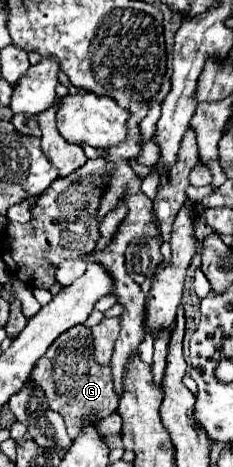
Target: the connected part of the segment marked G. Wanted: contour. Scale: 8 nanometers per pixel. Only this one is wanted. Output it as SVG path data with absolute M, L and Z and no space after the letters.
M83 325L65 331L65 335L53 341L53 347L49 347L49 351L45 351L45 355L37 361L33 377L35 383L43 387L49 407L63 415L71 437L77 437L77 433L81 431L83 415L95 415L95 419L105 419L117 409L119 397L113 389L111 367L101 367L93 363L91 335L89 329Z

